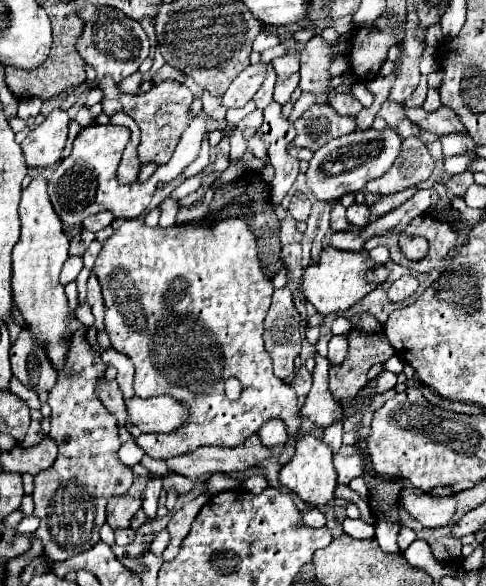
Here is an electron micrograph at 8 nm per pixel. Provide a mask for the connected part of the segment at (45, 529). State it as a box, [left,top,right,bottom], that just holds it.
[35,326,133,562]

